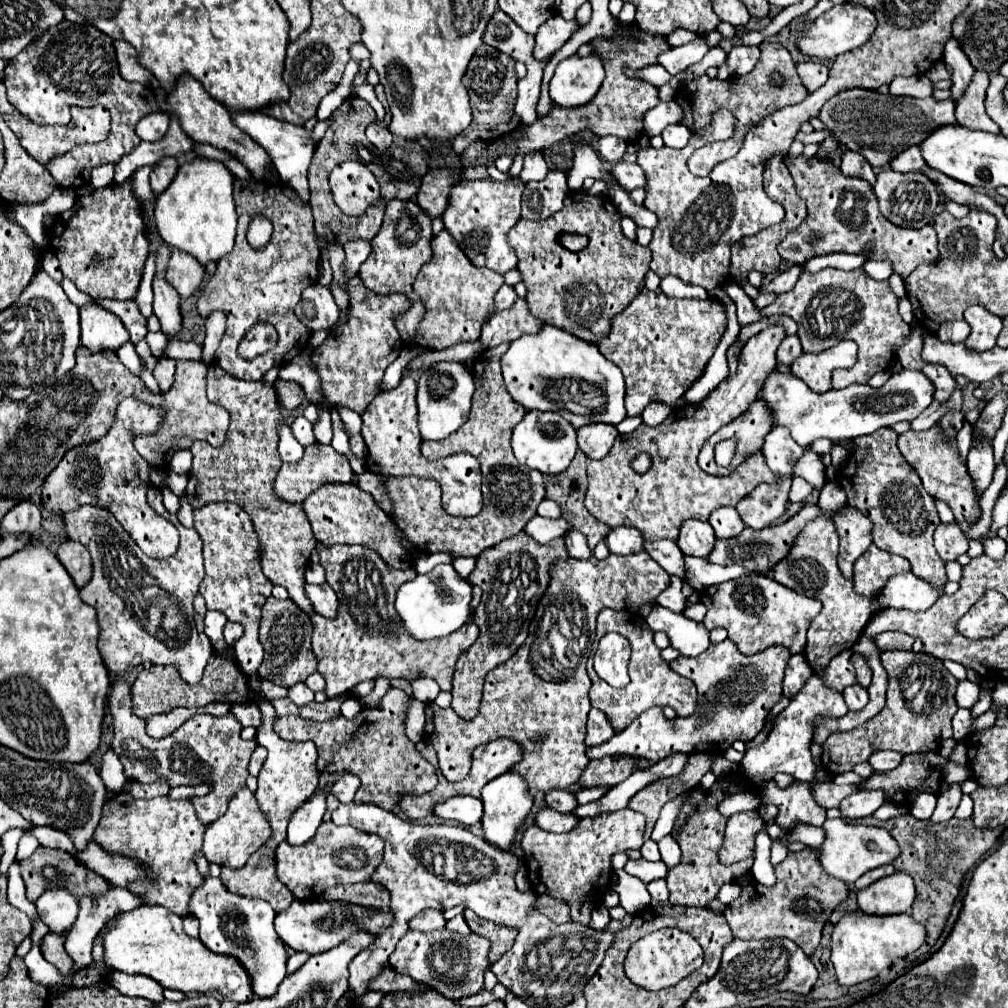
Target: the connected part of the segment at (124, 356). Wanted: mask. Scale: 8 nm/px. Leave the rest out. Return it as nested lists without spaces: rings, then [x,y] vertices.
[[[128,341],[128,343],[124,343],[118,351],[116,351],[116,355],[120,355],[120,359],[122,359],[122,363],[138,377],[140,375],[140,371],[142,371],[142,363],[140,363],[140,357],[138,357],[138,353],[136,353],[136,349],[134,349],[134,345]]]

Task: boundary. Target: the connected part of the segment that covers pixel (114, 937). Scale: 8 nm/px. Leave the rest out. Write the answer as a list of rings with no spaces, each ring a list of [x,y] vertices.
[[[142,905],[134,911],[120,913],[114,927],[104,935],[104,961],[108,967],[122,973],[140,973],[156,979],[168,989],[178,989],[186,995],[218,991],[224,999],[244,1003],[254,999],[250,989],[250,975],[232,955],[218,955],[210,951],[200,939],[188,937],[182,929],[182,919],[164,907]]]

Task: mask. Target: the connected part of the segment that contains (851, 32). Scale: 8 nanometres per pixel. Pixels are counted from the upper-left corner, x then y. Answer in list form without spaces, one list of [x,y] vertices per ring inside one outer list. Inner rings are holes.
[[[844,3],[838,7],[832,7],[830,11],[826,11],[824,15],[820,15],[816,21],[808,23],[806,29],[800,33],[798,37],[798,49],[814,59],[834,59],[836,55],[844,53],[844,51],[852,51],[856,47],[862,47],[870,35],[874,35],[878,23],[876,23],[876,15],[862,7],[862,5],[852,5],[852,3]]]

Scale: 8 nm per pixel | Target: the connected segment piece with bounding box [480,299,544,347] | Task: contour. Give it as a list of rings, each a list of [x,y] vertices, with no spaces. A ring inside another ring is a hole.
[[[516,299],[516,303],[510,309],[504,309],[488,319],[482,327],[480,343],[484,347],[498,347],[502,343],[508,343],[524,333],[536,333],[540,331],[544,323],[540,319],[534,319],[528,311],[526,299]]]

